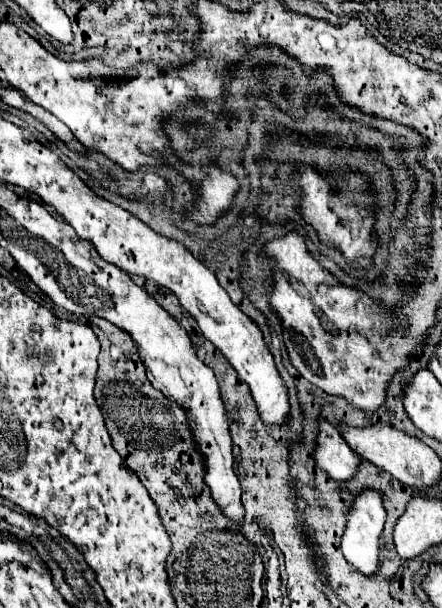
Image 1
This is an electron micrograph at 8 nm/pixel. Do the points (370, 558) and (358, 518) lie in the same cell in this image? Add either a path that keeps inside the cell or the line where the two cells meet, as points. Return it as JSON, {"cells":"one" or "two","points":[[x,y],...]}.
{"cells":"one","points":[[354,539]]}

